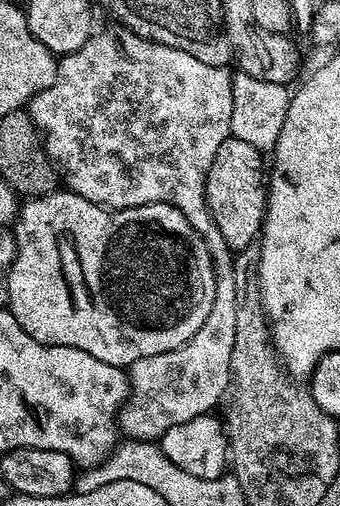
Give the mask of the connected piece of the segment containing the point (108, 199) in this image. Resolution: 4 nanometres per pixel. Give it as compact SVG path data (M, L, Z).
M96 32L77 51L60 56L55 66L53 83L49 87L45 87L45 91L41 91L36 97L31 98L29 112L33 123L39 128L43 145L47 149L47 156L57 166L62 184L64 181L67 184L64 186L70 192L81 195L81 199L89 199L89 203L94 205L103 205L106 209L132 209L138 205L152 205L153 203L172 205L177 207L177 211L181 211L181 215L185 215L185 219L189 219L193 231L197 231L197 235L201 235L205 239L205 247L209 247L209 255L215 264L215 294L213 295L213 307L209 307L209 315L205 315L205 323L201 323L201 327L197 327L195 334L181 347L177 347L173 351L165 351L161 355L149 355L145 359L137 359L129 367L131 391L126 406L120 409L117 418L120 430L132 441L158 442L169 427L177 427L177 423L185 423L194 417L210 414L214 410L211 408L214 405L216 408L220 404L223 392L229 384L229 361L232 358L233 338L236 336L236 280L233 279L233 250L225 243L221 231L217 231L217 223L213 223L211 218L211 212L207 206L207 176L221 143L225 143L228 137L232 136L234 83L230 68L201 63L201 59L189 55L189 51L174 49L156 41L146 41L144 37L139 37L133 32L128 32L126 36L127 45L123 45L123 37L119 33Z

